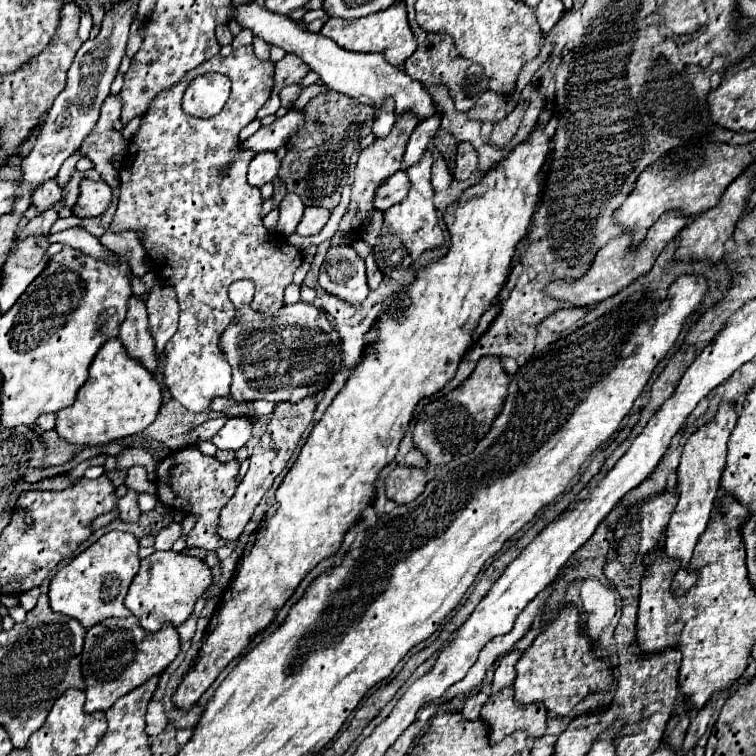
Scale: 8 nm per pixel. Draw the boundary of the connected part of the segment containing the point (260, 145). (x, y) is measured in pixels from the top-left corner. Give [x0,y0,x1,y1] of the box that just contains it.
[240,110,304,154]

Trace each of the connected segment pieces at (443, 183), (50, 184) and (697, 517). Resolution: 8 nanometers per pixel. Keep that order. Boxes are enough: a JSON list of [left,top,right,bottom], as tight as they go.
[[430,154,452,192],[32,180,62,214],[664,402,738,594]]

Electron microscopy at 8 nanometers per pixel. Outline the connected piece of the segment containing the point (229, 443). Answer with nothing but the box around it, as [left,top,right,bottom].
[212,420,252,450]

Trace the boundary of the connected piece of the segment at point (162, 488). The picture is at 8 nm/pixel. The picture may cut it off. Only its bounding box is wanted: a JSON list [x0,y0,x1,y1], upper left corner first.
[158,448,238,550]

